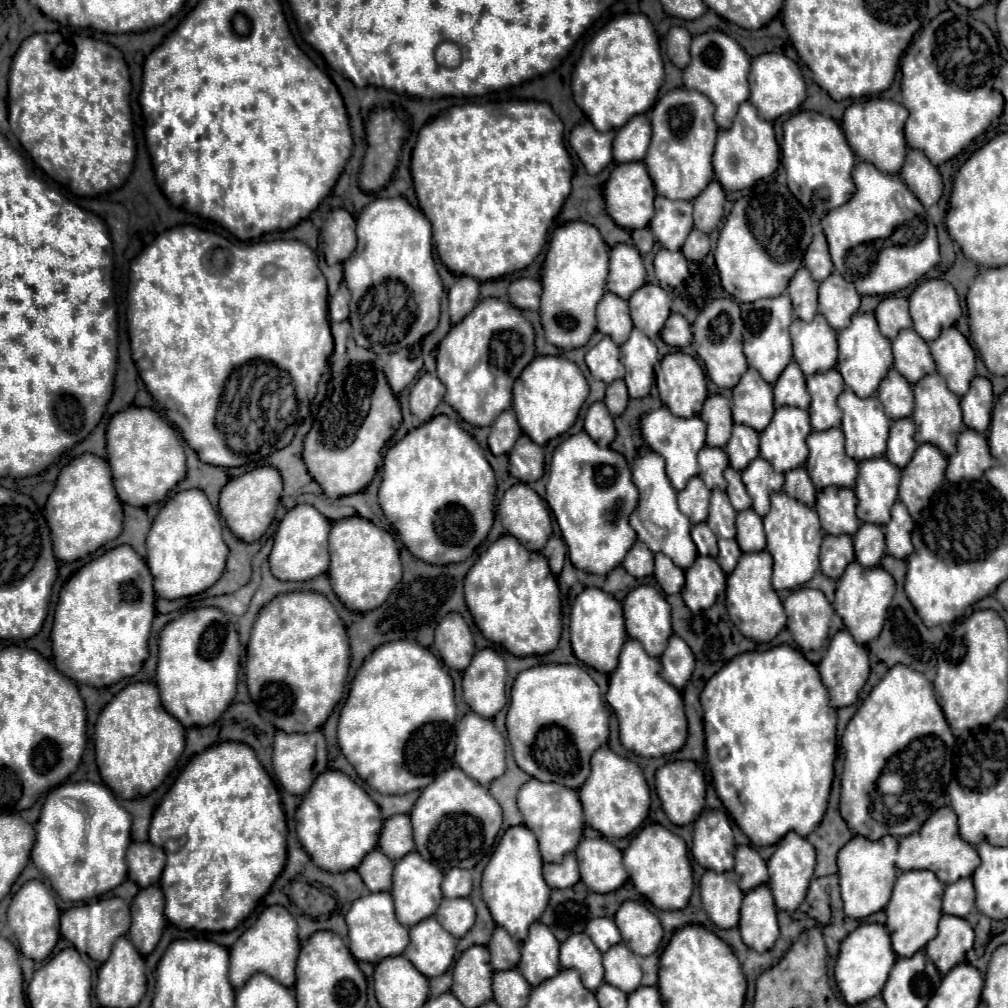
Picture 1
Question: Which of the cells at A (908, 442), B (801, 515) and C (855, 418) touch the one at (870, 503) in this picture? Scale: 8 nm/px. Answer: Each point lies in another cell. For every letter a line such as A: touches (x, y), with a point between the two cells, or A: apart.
A: touches (891, 462)
B: apart
C: touches (871, 457)

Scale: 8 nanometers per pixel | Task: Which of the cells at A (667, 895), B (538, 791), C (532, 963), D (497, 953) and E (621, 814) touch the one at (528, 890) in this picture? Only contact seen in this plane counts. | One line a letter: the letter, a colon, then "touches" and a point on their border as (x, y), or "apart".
A: apart
B: touches (536, 838)
C: touches (528, 930)
D: touches (508, 934)
E: apart

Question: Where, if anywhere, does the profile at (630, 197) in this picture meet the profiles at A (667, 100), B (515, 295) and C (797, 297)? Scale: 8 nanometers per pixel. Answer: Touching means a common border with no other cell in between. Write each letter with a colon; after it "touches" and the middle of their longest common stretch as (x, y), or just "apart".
A: touches (650, 176)
B: apart
C: apart

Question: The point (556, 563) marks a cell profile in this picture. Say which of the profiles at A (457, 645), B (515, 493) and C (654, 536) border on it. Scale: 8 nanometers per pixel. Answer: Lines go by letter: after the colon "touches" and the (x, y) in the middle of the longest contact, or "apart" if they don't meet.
A: apart
B: touches (547, 542)
C: apart

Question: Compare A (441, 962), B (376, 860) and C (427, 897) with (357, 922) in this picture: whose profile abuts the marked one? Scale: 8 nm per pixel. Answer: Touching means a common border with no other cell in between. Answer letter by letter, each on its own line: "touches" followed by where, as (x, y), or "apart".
A: touches (408, 941)
B: touches (379, 891)
C: touches (394, 912)

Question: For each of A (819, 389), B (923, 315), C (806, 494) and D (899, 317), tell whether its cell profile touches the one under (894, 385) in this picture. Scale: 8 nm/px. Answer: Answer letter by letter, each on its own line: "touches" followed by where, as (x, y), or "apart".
A: apart
B: apart
C: apart
D: apart

